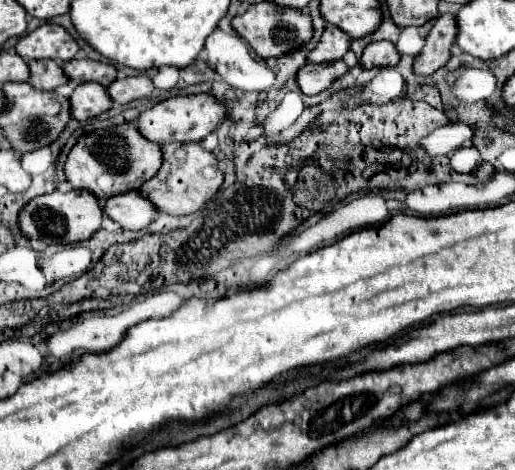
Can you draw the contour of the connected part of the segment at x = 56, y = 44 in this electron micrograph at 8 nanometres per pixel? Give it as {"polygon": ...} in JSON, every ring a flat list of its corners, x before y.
{"polygon":[[42,24,34,32,22,36,16,44,16,54,24,60,72,60,78,54,78,42,58,24]]}

